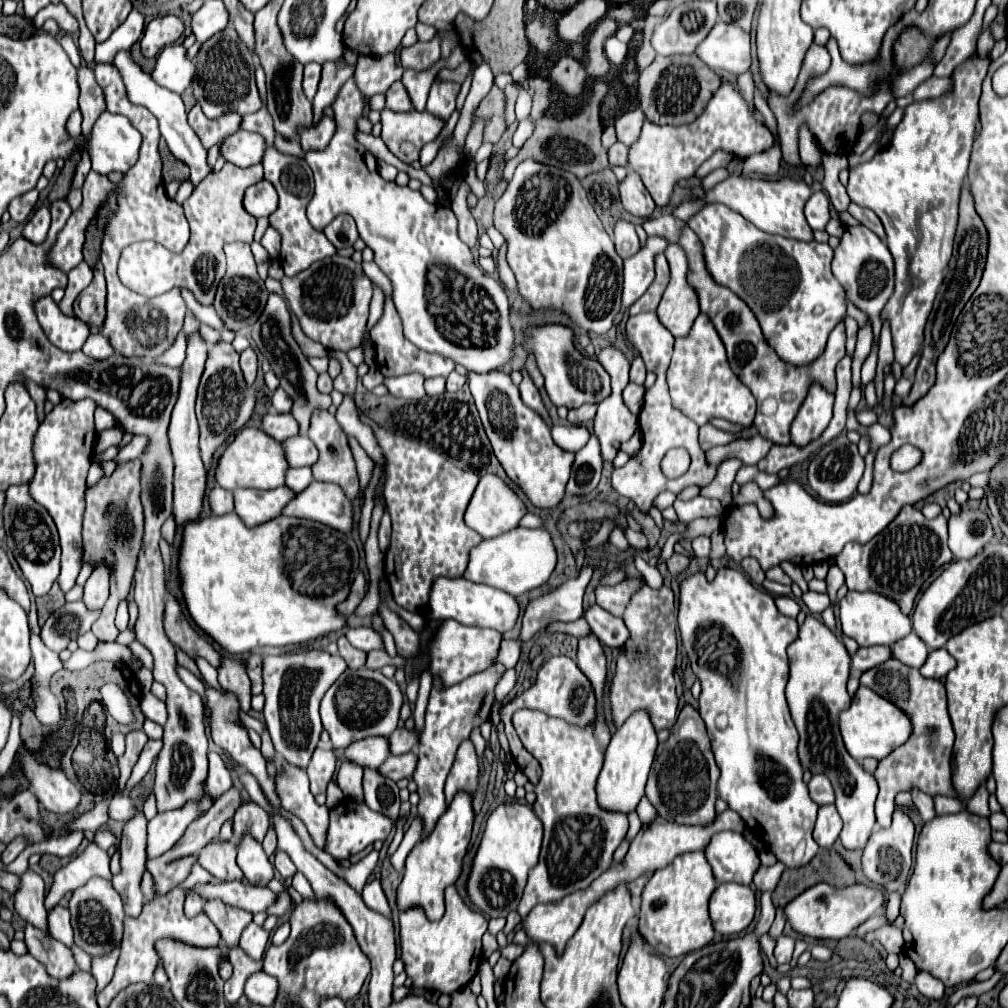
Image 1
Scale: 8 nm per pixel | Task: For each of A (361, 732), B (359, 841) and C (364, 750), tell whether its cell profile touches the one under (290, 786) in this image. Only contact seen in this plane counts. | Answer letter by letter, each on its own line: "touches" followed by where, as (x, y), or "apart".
A: apart
B: touches (327, 829)
C: apart

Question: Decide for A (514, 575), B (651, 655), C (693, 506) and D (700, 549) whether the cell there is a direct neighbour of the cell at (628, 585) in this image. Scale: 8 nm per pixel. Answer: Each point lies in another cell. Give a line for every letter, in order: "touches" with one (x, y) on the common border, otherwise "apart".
A: apart
B: touches (631, 598)
C: apart
D: apart

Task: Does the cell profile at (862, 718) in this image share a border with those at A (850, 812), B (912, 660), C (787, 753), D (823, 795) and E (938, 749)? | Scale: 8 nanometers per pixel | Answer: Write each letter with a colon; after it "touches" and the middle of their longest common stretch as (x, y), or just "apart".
A: touches (841, 734)
B: apart
C: apart
D: apart
E: touches (899, 709)

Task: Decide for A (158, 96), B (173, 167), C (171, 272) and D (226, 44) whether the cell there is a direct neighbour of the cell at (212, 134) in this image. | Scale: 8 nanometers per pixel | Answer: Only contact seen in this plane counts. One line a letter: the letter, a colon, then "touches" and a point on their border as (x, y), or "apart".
A: touches (195, 132)
B: apart
C: apart
D: touches (217, 116)

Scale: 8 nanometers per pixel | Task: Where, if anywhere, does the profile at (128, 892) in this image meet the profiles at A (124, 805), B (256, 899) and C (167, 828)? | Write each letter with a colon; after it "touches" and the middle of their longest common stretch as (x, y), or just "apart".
A: touches (131, 816)
B: apart
C: touches (146, 840)

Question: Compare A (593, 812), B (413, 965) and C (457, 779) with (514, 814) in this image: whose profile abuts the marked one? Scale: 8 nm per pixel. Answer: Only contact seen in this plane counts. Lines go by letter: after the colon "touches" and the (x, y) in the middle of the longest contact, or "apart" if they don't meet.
A: touches (538, 855)
B: touches (478, 911)
C: apart

